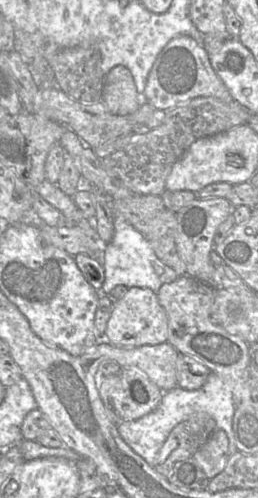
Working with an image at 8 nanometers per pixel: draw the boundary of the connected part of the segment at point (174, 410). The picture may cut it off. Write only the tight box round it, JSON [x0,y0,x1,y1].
[117,373,236,468]

